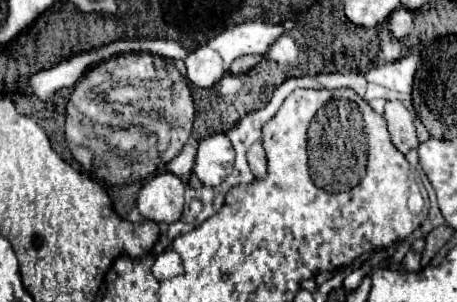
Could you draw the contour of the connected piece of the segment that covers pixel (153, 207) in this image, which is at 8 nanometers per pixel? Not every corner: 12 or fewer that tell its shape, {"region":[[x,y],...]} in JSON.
{"region":[[156,174],[138,194],[146,220],[176,222],[184,182]]}

